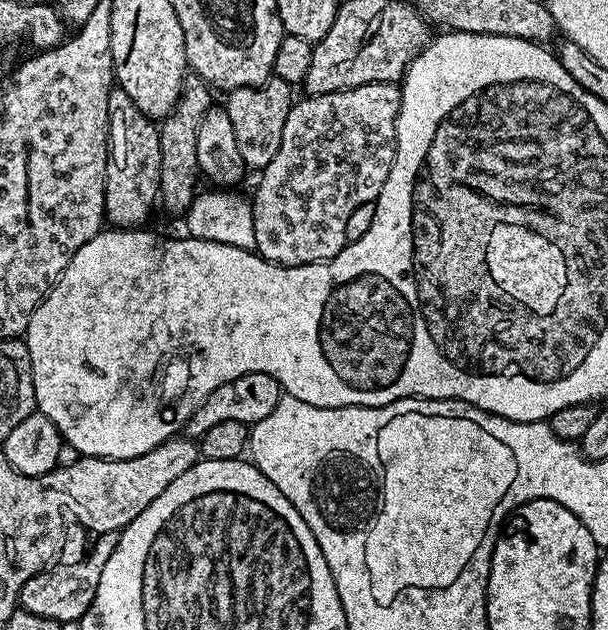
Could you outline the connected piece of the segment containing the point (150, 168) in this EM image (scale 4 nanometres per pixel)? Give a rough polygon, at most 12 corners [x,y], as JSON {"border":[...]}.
{"border":[[108,97],[106,218],[138,229],[160,189],[159,124]]}

